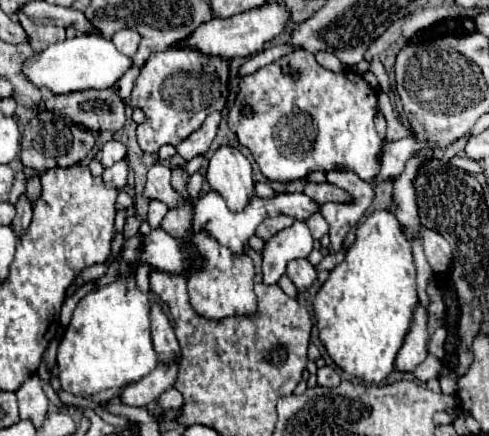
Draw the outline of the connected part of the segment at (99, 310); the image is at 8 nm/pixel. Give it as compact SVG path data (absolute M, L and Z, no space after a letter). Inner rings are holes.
M134 278L116 280L78 302L56 360L64 391L75 396L98 394L102 400L116 396L124 386L156 368L158 358L150 340L150 300L138 290Z

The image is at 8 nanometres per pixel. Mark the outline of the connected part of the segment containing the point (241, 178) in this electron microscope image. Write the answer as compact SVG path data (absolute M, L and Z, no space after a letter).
M220 146L210 158L206 178L212 190L220 192L230 210L242 210L254 196L252 166L248 158L232 146Z

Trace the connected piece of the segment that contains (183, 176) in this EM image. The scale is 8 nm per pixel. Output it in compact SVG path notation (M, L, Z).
M172 168L172 188L178 190L182 196L188 198L188 192L186 192L186 180L188 180L188 174L182 170L182 168Z

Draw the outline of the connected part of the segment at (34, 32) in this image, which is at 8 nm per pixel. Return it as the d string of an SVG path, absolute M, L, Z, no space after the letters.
M22 12L18 14L18 18L20 18L20 24L22 24L22 28L26 30L26 34L30 38L30 46L32 46L34 52L40 52L40 50L44 50L46 46L50 46L54 42L66 40L64 28L58 28L58 26L38 26L28 16L24 16Z

